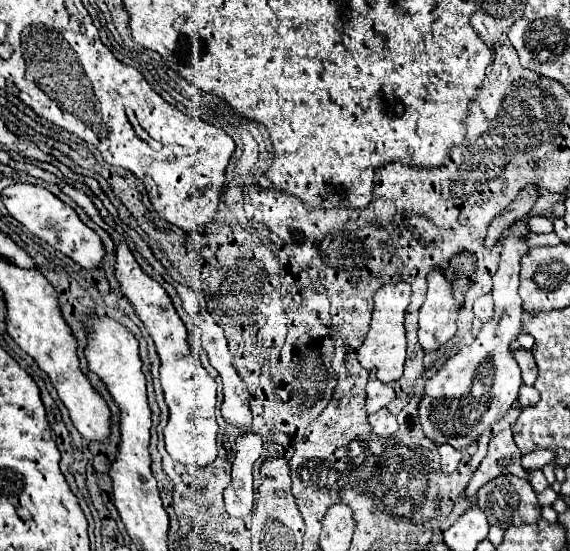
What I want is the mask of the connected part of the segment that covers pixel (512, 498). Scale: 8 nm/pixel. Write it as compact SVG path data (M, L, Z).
M497 476L489 484L485 484L477 492L477 504L485 512L487 522L495 524L499 528L509 528L509 526L521 526L521 524L535 524L541 518L541 506L537 504L537 494L531 488L529 480L517 478L517 476Z

